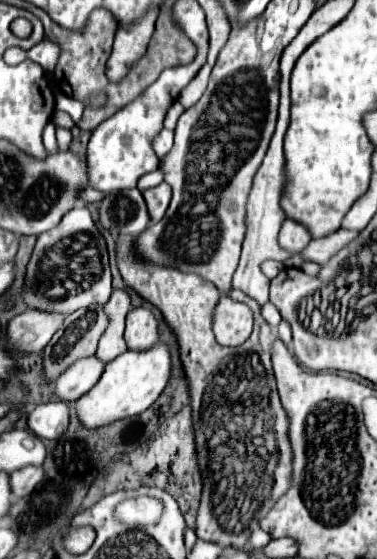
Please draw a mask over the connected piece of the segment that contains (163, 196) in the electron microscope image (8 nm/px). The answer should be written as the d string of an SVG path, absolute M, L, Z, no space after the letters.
M162 182L160 186L148 188L142 194L144 194L144 200L148 204L148 212L150 212L152 222L162 220L162 216L166 214L166 208L170 204L170 186L166 182Z

